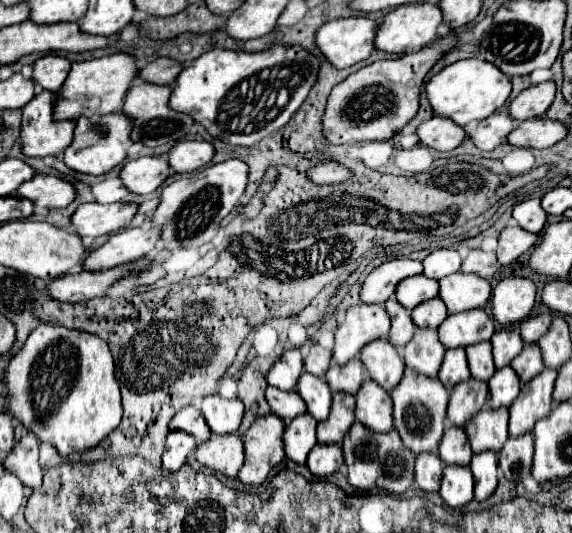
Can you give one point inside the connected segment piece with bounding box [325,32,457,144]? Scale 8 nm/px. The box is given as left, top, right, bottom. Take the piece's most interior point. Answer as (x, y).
(373, 104)

